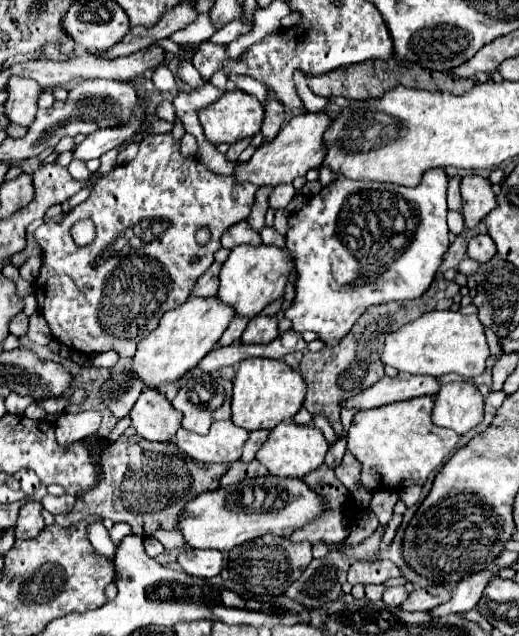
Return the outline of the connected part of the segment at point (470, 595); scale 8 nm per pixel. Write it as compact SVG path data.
M498 566L484 568L484 570L476 572L472 578L456 584L456 588L452 590L452 598L446 604L430 610L430 620L436 620L436 618L448 616L448 614L456 614L456 612L468 612L468 610L476 608L484 588L498 576L500 569Z

